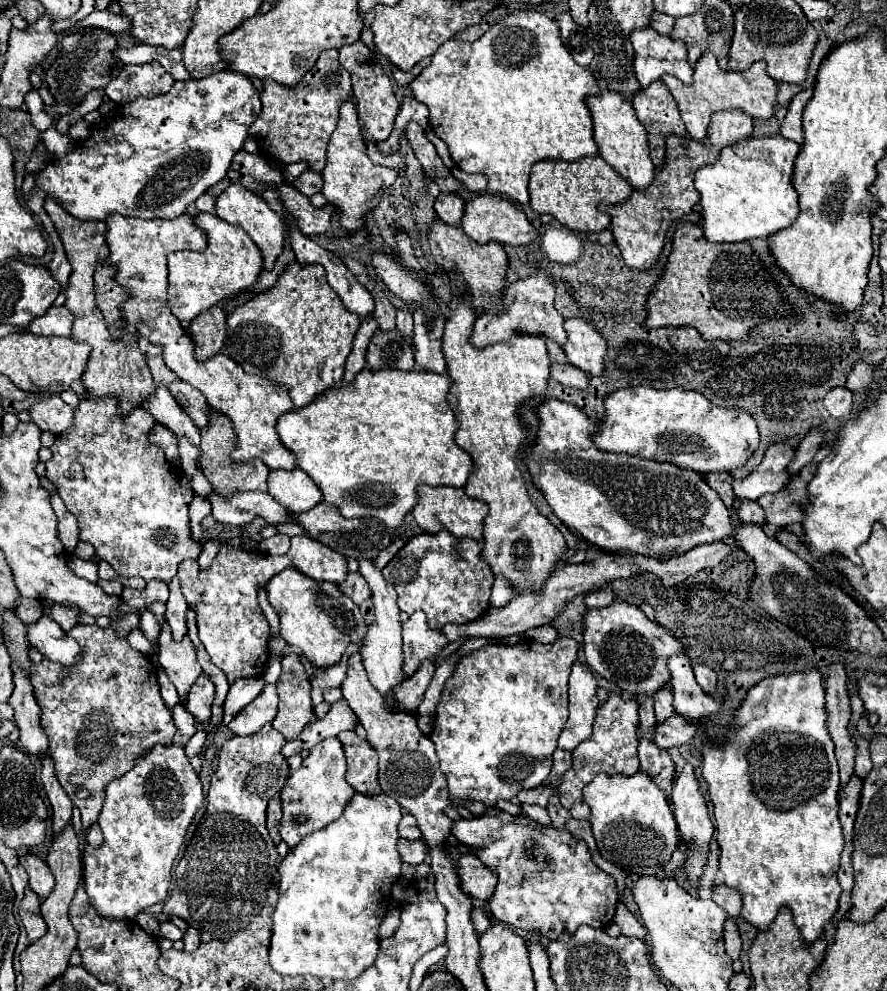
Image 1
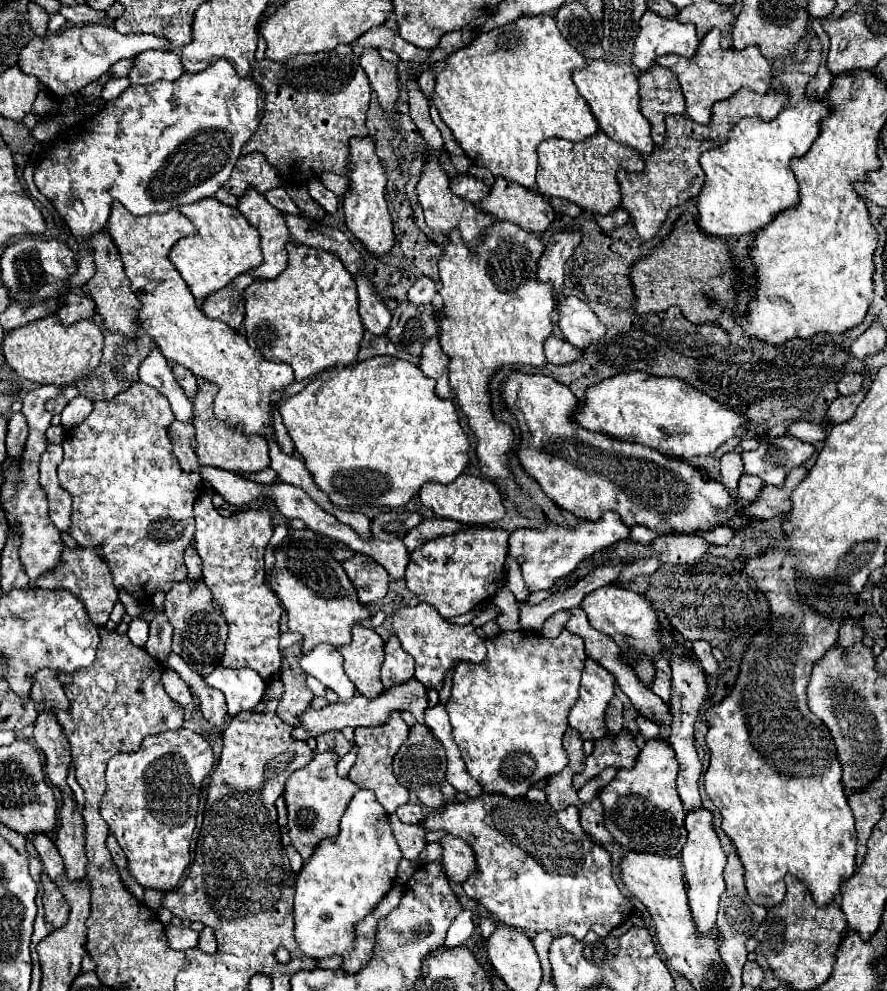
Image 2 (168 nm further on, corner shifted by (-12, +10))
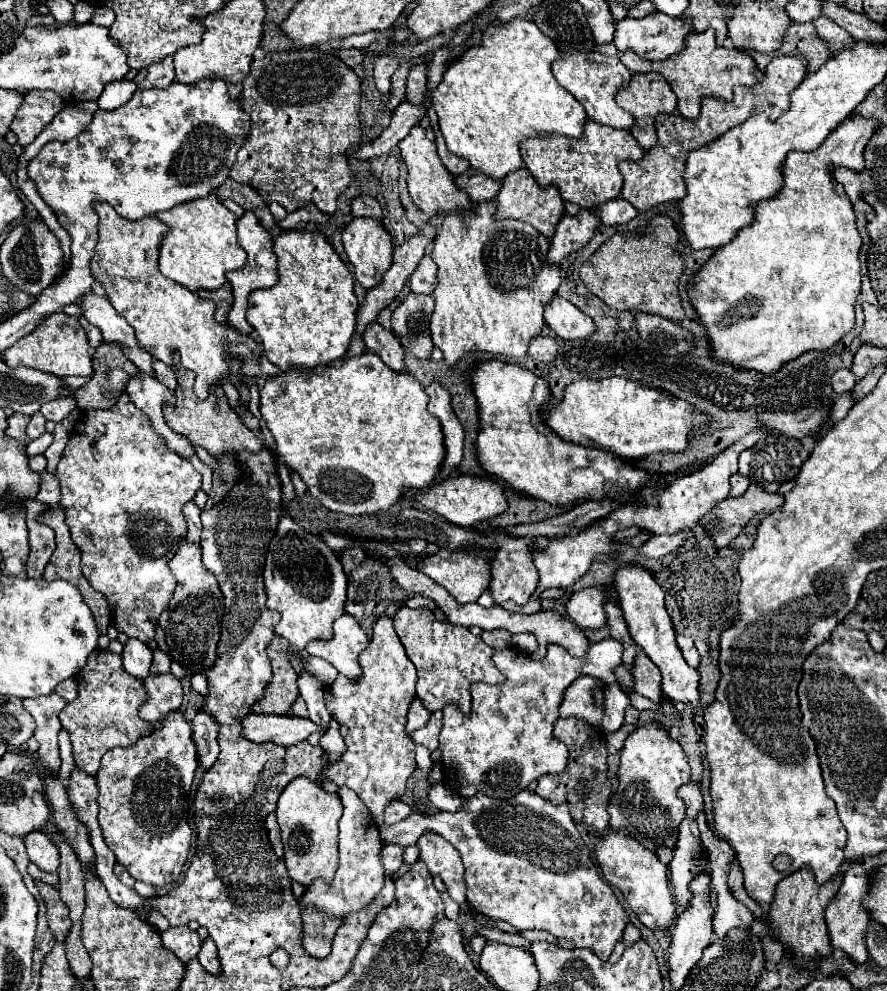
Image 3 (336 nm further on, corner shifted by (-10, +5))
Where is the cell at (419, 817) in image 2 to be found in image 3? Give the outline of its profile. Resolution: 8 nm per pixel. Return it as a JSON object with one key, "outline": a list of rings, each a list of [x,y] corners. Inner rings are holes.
{"outline":[[[392,800],[384,810],[384,822],[386,824],[396,824],[396,822],[404,820],[410,812],[412,812],[412,808],[408,804],[404,804],[402,800]]]}

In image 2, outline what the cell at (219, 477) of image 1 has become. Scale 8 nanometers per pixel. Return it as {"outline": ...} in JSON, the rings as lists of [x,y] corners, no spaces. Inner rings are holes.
{"outline":[[[198,379],[198,395],[192,399],[194,403],[194,427],[196,427],[196,453],[202,465],[212,465],[212,467],[220,467],[226,471],[238,471],[238,473],[258,473],[266,467],[270,467],[270,457],[268,457],[268,443],[266,439],[252,435],[246,437],[238,431],[234,431],[232,427],[228,427],[224,421],[216,419],[214,415],[214,397],[218,387]]]}

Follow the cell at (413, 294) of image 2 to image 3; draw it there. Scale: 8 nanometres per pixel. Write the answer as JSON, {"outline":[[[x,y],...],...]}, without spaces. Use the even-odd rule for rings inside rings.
{"outline":[[[426,254],[416,272],[410,276],[410,290],[416,292],[416,294],[432,294],[434,288],[436,288],[436,264],[434,260]]]}

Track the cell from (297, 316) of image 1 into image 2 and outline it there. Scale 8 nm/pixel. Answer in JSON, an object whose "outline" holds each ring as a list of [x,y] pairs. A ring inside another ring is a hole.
{"outline":[[[288,243],[288,267],[276,279],[254,281],[244,291],[244,337],[250,347],[260,351],[268,361],[284,361],[294,369],[296,381],[306,381],[334,365],[356,363],[364,323],[358,315],[356,281],[342,261],[324,249],[314,249],[302,243]]]}

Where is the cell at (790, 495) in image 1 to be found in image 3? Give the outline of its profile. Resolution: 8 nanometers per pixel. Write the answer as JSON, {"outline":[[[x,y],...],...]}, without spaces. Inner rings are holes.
{"outline":[[[750,484],[744,496],[726,498],[718,502],[706,516],[702,516],[700,526],[714,540],[716,548],[724,548],[734,540],[748,520],[760,512],[770,514],[784,504],[784,496],[768,494],[766,490]]]}

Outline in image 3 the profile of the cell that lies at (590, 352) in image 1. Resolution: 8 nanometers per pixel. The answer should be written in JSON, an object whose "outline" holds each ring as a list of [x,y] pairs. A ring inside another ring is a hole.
{"outline":[[[554,296],[544,308],[544,322],[564,340],[586,338],[594,332],[592,318],[560,296]]]}

